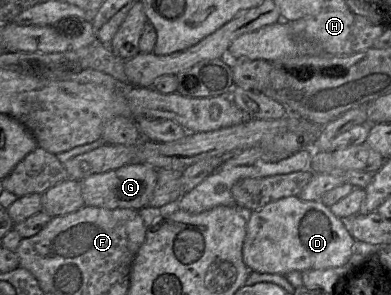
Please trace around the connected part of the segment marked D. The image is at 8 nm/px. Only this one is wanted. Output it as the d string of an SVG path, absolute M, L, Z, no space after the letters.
M291 196L247 215L242 258L252 271L285 276L291 271L342 267L353 253L354 242L347 221L335 216L320 200L305 201Z

